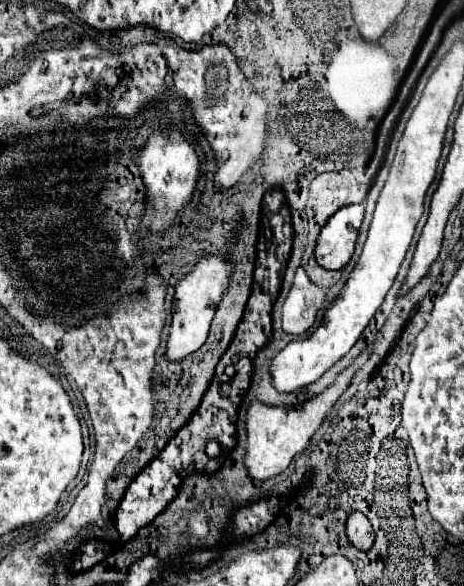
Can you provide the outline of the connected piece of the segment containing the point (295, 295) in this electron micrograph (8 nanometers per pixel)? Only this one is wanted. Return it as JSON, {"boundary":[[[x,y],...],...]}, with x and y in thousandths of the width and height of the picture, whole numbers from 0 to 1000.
{"boundary":[[[655,457],[638,461],[629,491],[612,512],[608,526],[608,563],[616,570],[655,570],[681,546],[681,532],[690,529],[703,509],[703,495],[672,485],[659,471]]]}

